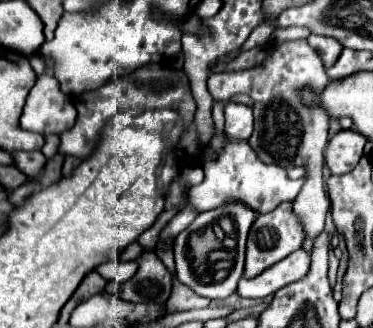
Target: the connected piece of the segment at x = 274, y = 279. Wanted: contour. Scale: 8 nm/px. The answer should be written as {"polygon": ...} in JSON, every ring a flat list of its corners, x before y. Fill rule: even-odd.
{"polygon":[[296,250,286,260,280,260,278,264,270,266,262,276,256,276,254,280,242,278,238,284,238,294,244,298,264,298,274,294,278,288,292,284,296,280,302,280,310,270,310,252]]}

